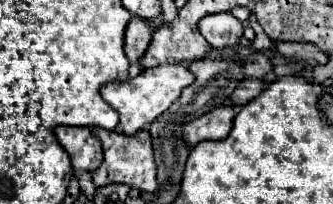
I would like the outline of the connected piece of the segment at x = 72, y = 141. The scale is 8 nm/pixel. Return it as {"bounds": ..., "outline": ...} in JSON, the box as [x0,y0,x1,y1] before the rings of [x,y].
{"bounds":[55,126,103,176],"outline":[[[57,126],[55,136],[59,144],[71,158],[73,170],[77,176],[81,172],[91,172],[101,164],[103,150],[97,136],[93,136],[91,128],[87,126]]]}

